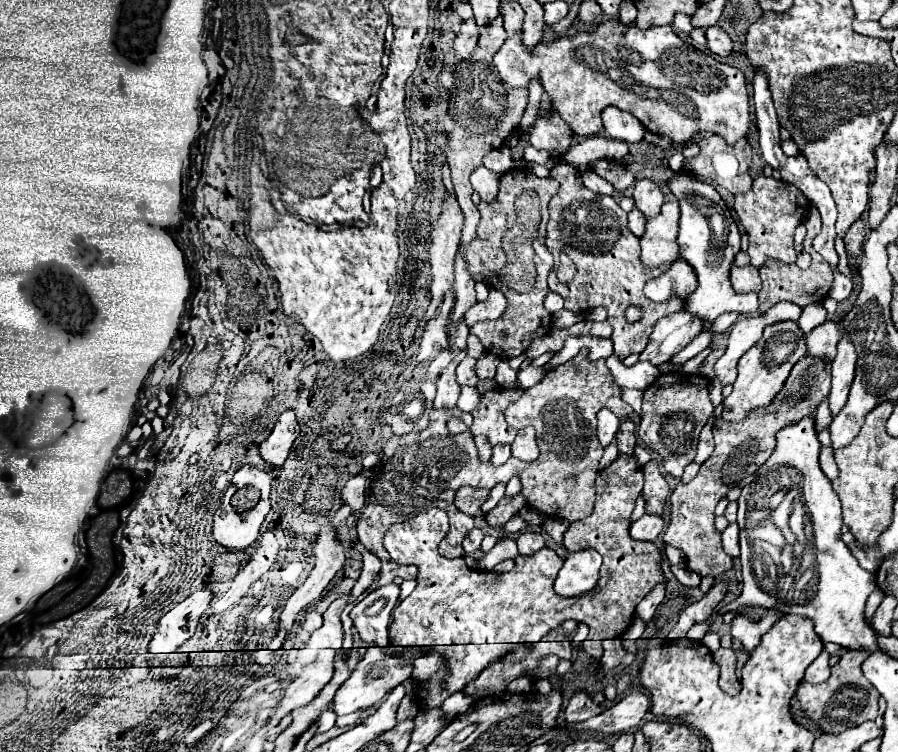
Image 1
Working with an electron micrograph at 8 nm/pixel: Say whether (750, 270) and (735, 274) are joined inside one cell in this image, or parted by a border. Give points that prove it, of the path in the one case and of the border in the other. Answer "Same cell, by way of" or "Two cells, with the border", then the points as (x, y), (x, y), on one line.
Same cell, by way of (742, 274)

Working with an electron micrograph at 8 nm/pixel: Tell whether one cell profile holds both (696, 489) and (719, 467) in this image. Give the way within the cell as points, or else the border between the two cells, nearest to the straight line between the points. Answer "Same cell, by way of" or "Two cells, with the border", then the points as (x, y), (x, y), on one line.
Same cell, by way of (708, 479)

